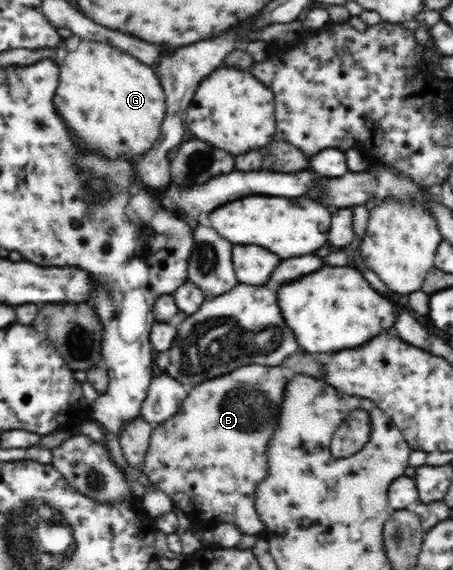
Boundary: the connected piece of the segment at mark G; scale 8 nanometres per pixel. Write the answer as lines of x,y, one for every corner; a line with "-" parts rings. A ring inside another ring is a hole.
80,38
78,47
69,51
59,64
60,83
53,96
54,107
64,124
76,135
78,145
86,151
98,151
106,157
138,157
146,153
159,139
160,123
166,115
166,95
158,75
148,64
114,47
109,41
90,41

